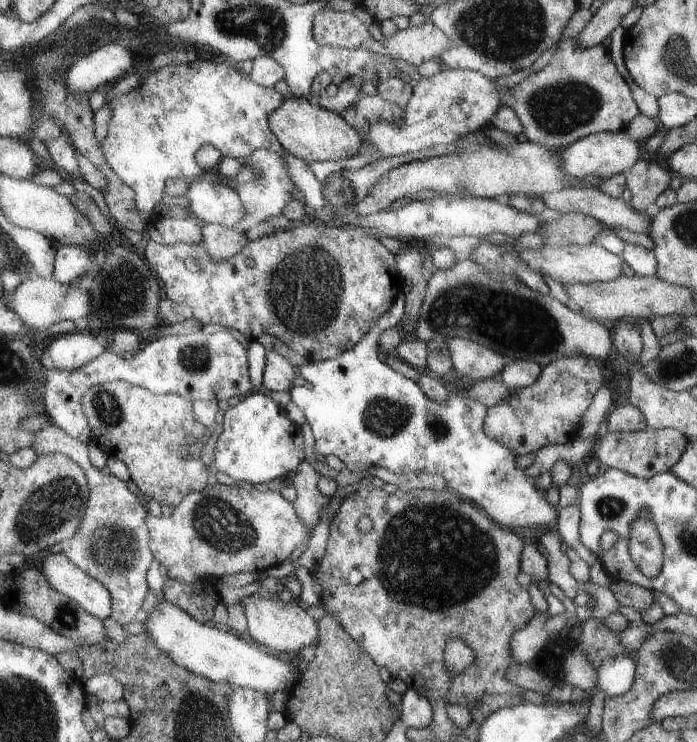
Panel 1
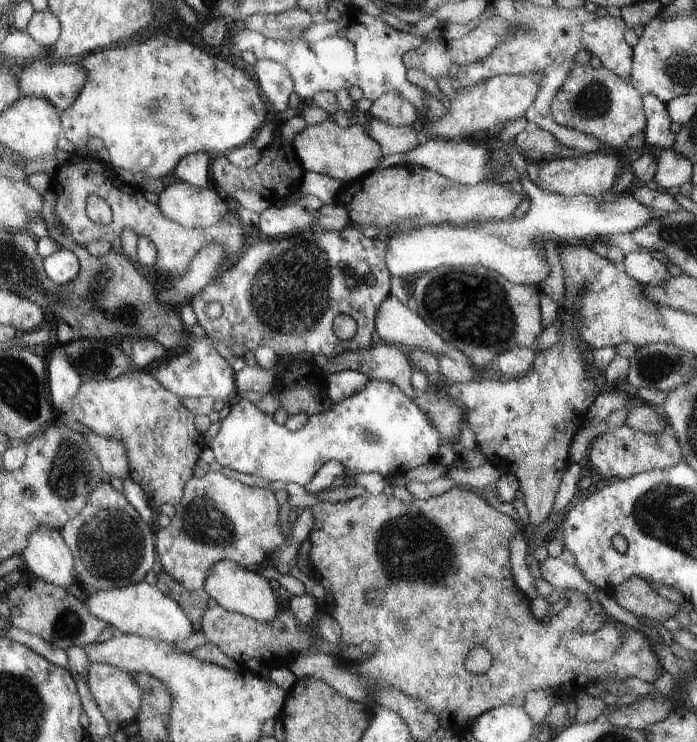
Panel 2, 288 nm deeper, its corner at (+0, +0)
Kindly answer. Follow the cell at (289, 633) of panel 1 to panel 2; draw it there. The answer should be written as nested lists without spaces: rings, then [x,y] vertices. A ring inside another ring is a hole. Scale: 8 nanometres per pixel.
[[[221,560],[215,566],[211,566],[211,570],[205,578],[203,590],[223,610],[243,614],[247,618],[253,618],[255,622],[273,622],[273,618],[279,616],[279,604],[275,602],[275,590],[269,588],[269,582],[265,578],[261,578],[259,574],[245,570],[243,566],[239,566],[235,562]]]

